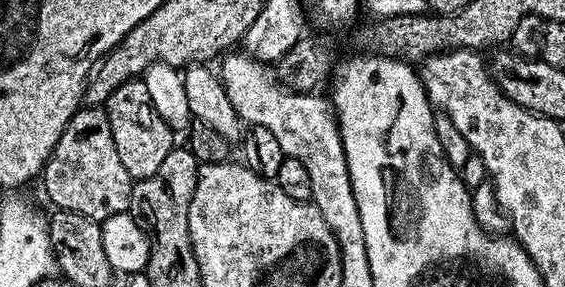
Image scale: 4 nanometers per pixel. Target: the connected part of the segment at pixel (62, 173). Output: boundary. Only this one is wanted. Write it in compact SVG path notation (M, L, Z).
M82 106L71 117L45 162L44 179L45 191L54 208L81 214L99 224L115 214L128 212L135 180L123 169L123 161L119 161L115 137L111 137L111 121L104 106Z

